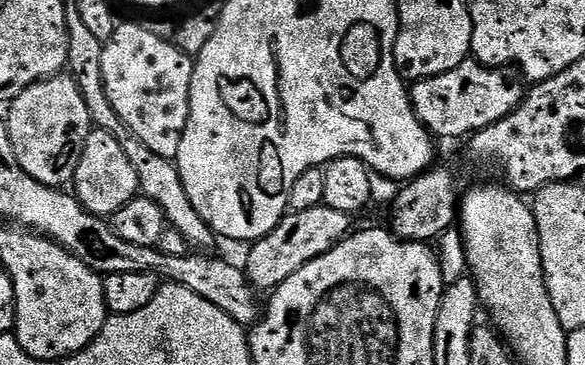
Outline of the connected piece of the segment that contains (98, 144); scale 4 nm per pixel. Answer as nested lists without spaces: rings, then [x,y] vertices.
[[[98,129],[89,133],[85,149],[81,153],[81,161],[77,161],[73,194],[89,213],[100,217],[114,217],[122,207],[129,205],[129,201],[140,194],[137,169],[133,169],[133,161],[125,157],[125,149],[121,149],[121,141],[117,141],[113,133]]]

